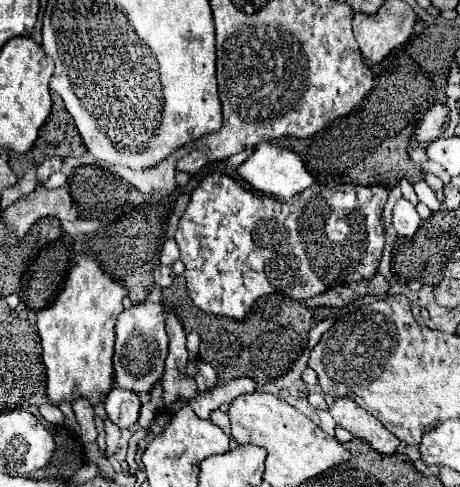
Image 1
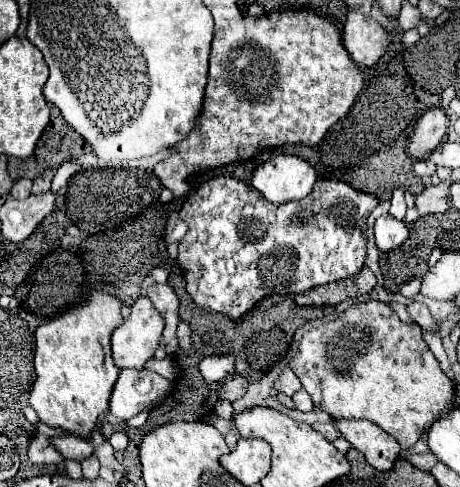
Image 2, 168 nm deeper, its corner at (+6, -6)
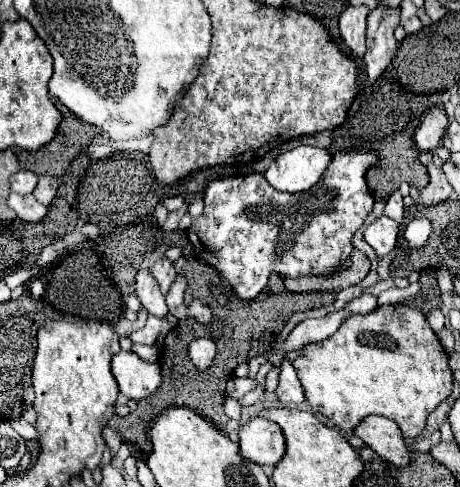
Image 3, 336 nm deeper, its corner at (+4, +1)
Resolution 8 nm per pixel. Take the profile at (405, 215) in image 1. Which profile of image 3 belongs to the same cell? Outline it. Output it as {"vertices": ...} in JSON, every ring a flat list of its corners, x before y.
{"vertices":[[388,216,376,218,364,232,364,240,376,250,378,256,386,256,396,248,400,236,400,224]]}

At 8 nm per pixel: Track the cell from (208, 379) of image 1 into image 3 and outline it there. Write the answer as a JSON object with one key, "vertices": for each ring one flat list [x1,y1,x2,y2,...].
{"vertices":[[134,344,134,346,132,346,132,350,134,350,142,360,146,360,146,362,154,362,154,360,158,360,158,350,156,350,154,346]]}

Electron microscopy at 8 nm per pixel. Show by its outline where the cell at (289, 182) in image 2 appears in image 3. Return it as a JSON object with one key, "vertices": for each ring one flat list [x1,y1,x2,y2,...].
{"vertices":[[298,146,280,154,264,176,276,190,296,194,310,190,320,180,330,162,332,156,328,150,316,146]]}

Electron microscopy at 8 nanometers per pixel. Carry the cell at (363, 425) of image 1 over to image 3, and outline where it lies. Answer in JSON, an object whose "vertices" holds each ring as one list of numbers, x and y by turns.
{"vertices":[[368,416,358,424,354,434,390,464,406,466,410,462,410,452,394,420,386,416]]}

